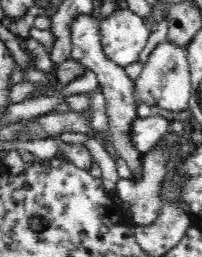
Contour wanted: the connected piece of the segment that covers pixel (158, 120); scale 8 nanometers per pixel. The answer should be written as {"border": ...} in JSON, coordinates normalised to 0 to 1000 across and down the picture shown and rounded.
{"border":[[[752,440],[723,459],[673,459],[653,490],[653,549],[703,595],[757,584],[762,560],[832,510],[861,506],[876,482],[792,444]]]}

